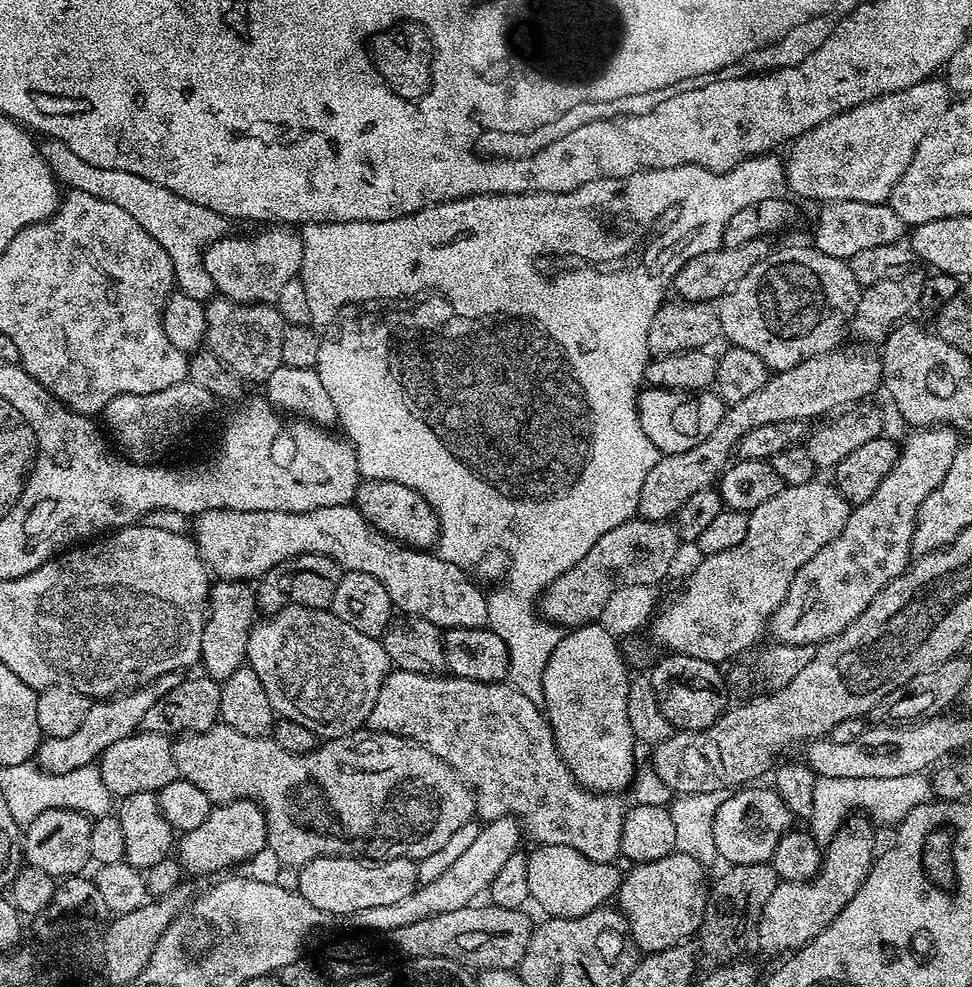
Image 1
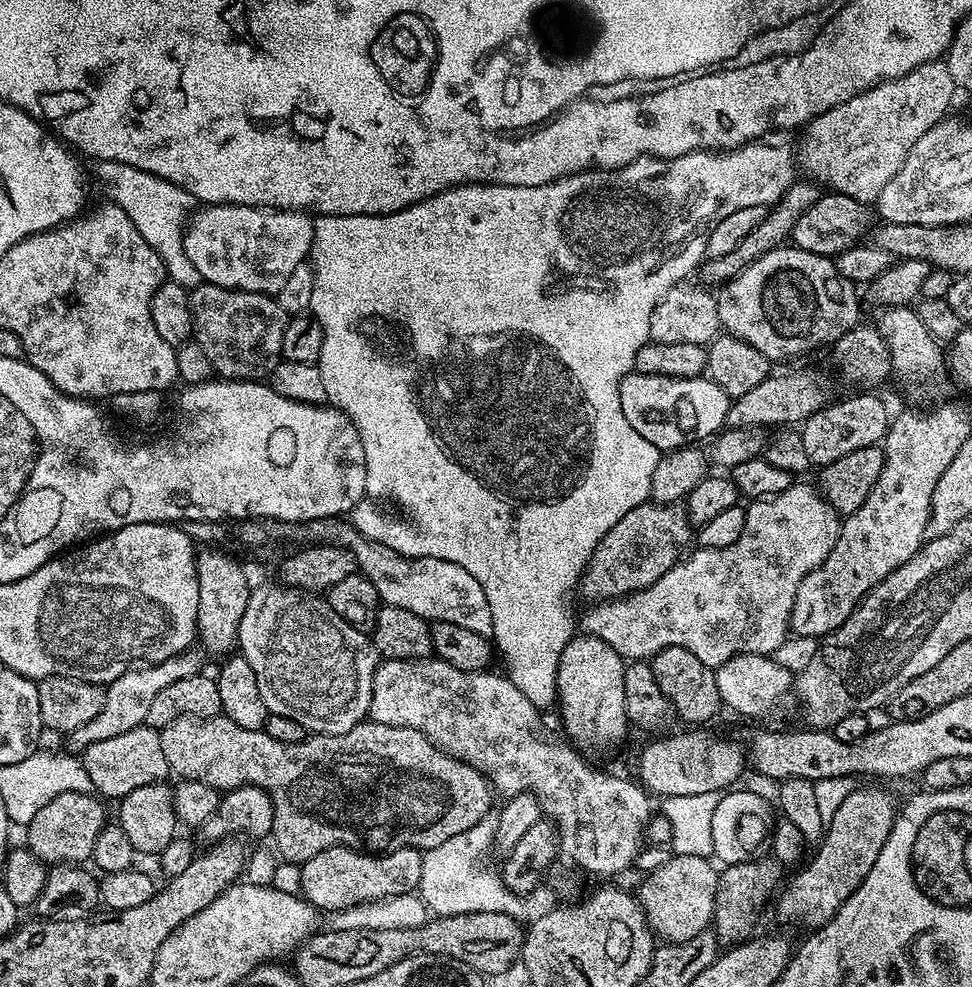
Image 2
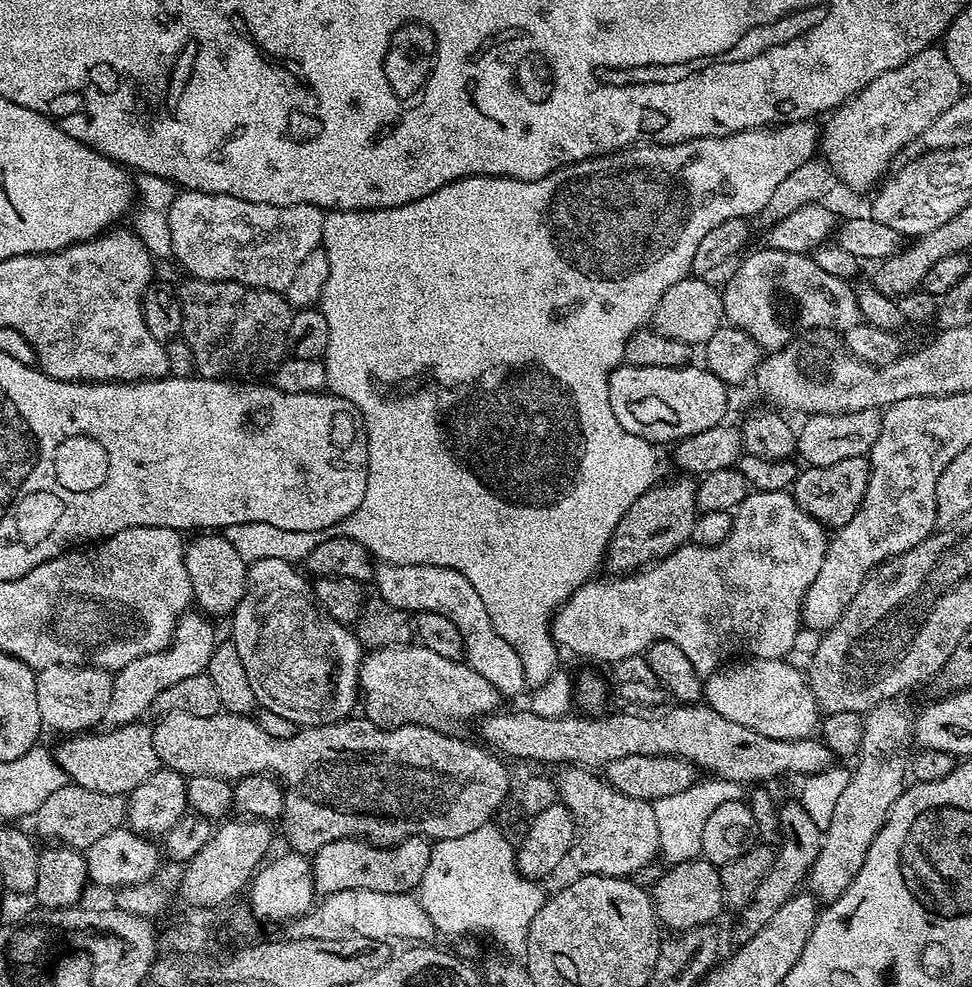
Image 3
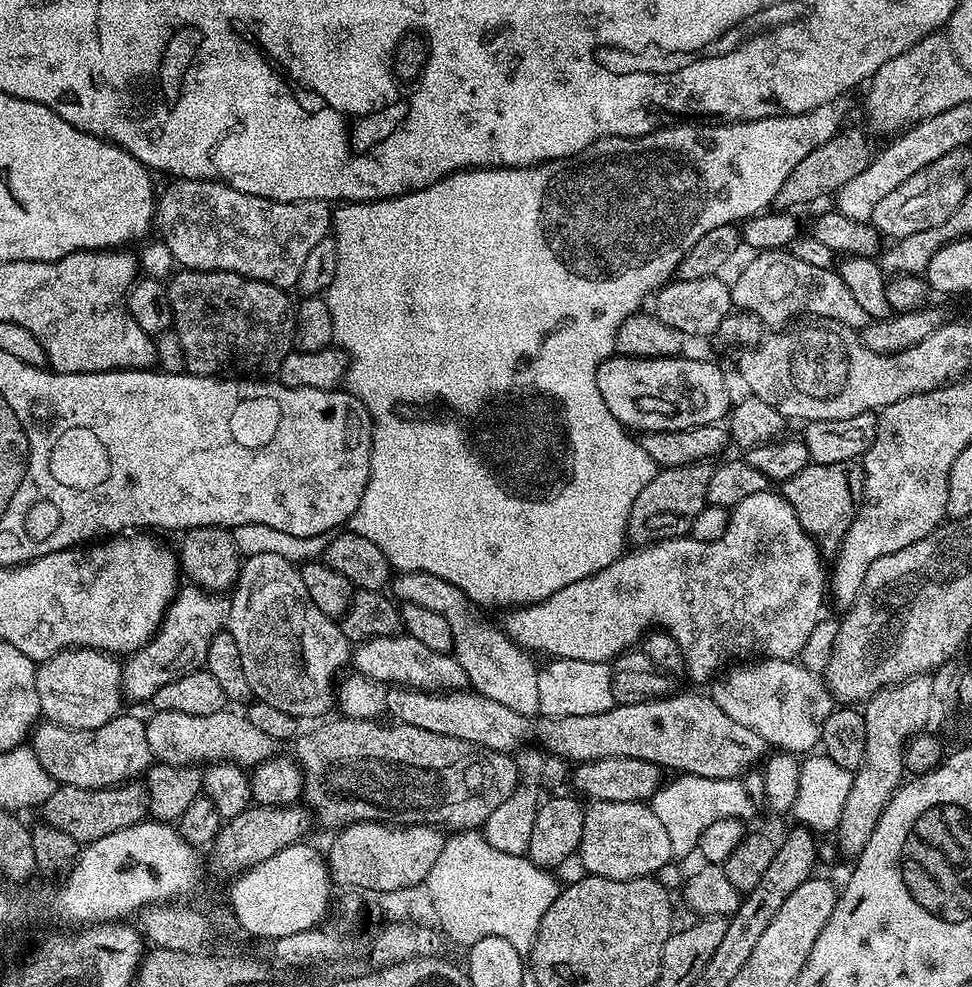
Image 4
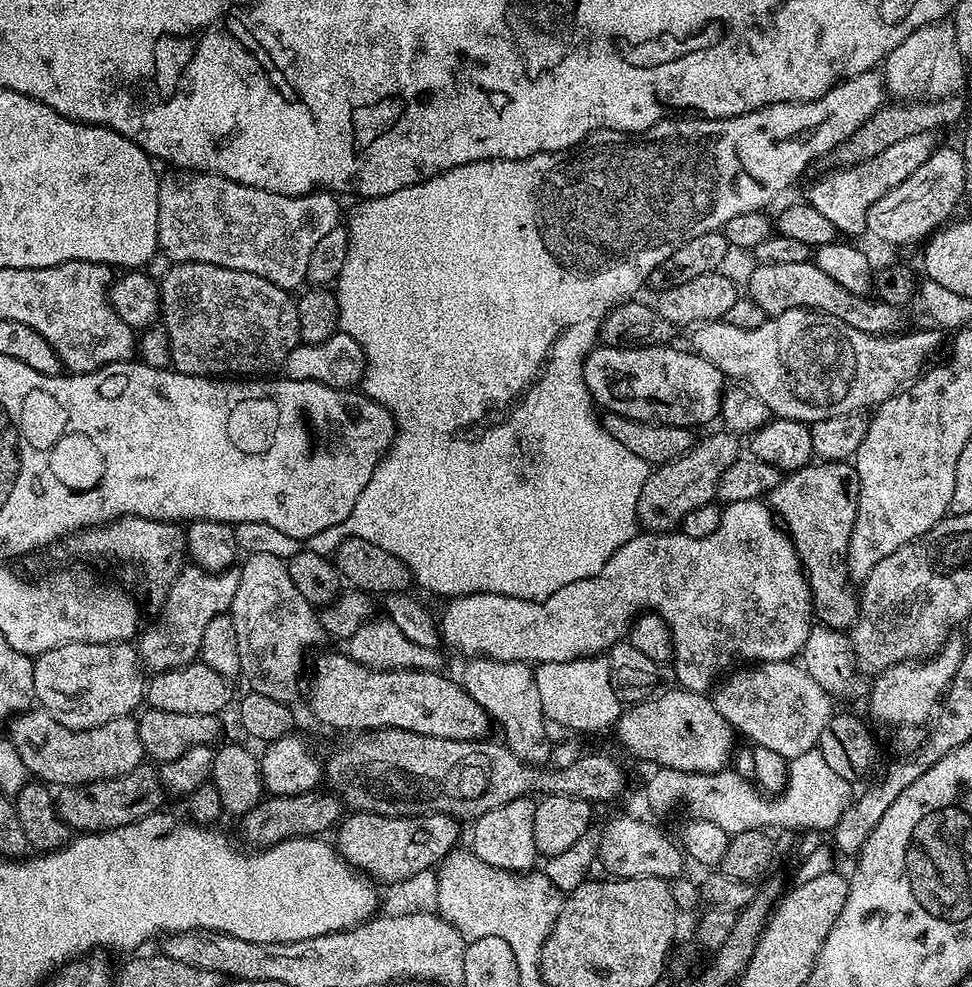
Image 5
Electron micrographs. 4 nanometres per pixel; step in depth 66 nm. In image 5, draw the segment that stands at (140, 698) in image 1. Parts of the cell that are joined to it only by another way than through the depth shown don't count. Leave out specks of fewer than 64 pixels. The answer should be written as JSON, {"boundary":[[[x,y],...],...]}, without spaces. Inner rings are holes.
{"boundary":[[[192,562],[181,568],[166,593],[164,622],[139,637],[143,663],[153,673],[193,663],[199,657],[204,627],[210,623],[210,618],[225,615],[231,609],[239,577],[240,570],[236,566],[222,572],[208,572]]]}

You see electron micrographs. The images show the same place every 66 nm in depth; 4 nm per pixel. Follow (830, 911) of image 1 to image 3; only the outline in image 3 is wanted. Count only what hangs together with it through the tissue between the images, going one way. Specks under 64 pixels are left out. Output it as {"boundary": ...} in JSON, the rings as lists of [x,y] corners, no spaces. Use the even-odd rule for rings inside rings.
{"boundary":[[[904,698],[883,700],[869,712],[863,713],[863,717],[864,733],[858,759],[855,761],[856,768],[851,769],[846,790],[835,805],[828,828],[823,829],[820,853],[808,871],[807,891],[820,902],[837,900],[846,886],[854,882],[894,802],[898,802],[906,787],[906,760],[904,762],[900,757],[900,751],[914,732],[914,708],[912,712]]]}

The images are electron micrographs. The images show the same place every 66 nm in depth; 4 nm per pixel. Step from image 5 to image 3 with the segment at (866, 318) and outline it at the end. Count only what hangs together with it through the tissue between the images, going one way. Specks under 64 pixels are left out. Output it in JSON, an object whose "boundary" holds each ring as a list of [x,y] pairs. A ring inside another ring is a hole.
{"boundary":[[[765,247],[763,251],[743,257],[745,260],[737,266],[736,273],[728,280],[728,285],[723,285],[722,295],[725,321],[748,334],[765,353],[786,347],[795,336],[808,332],[811,328],[845,330],[861,323],[859,304],[849,281],[826,274],[821,266],[815,264],[811,255],[790,254],[770,247]]]}

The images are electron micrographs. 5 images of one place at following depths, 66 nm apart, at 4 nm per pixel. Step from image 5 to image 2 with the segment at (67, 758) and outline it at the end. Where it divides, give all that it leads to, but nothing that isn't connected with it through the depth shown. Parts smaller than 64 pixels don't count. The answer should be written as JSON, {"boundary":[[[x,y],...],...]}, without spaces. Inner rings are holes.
{"boundary":[[[147,726],[126,730],[126,734],[117,734],[115,738],[105,738],[102,742],[94,742],[84,749],[82,763],[93,789],[101,797],[119,798],[130,794],[130,790],[138,790],[138,786],[159,784],[169,775],[159,731]]]}

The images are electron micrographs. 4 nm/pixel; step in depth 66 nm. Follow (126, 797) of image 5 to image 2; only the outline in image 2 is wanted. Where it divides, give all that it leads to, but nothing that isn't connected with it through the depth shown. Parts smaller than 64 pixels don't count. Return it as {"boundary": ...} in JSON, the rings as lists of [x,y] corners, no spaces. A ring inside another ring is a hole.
{"boundary":[[[92,792],[58,794],[54,802],[42,806],[42,810],[38,810],[38,814],[34,814],[32,821],[27,824],[27,848],[48,866],[54,864],[83,865],[91,861],[92,851],[98,842],[98,834],[106,827],[104,808],[99,802],[101,803]]]}

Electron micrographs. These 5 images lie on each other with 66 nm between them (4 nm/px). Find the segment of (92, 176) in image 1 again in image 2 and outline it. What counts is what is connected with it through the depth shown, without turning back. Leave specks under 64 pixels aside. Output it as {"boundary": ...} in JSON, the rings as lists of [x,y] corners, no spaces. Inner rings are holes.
{"boundary":[[[98,160],[95,161],[94,167],[97,174],[104,179],[105,186],[108,187],[107,199],[122,210],[126,210],[130,222],[138,226],[138,234],[142,234],[142,238],[146,238],[146,242],[150,242],[150,246],[154,246],[154,250],[162,258],[167,279],[189,290],[201,283],[198,270],[194,270],[190,258],[186,258],[184,249],[186,225],[194,212],[191,194],[174,186],[174,182],[166,182],[134,166]]]}

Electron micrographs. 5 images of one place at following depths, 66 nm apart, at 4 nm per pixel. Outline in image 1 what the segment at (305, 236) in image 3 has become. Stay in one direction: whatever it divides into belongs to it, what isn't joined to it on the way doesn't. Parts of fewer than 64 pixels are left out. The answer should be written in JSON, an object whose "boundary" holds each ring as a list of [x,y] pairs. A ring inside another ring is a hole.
{"boundary":[[[264,226],[253,236],[231,236],[225,234],[204,249],[206,274],[210,274],[212,287],[219,295],[229,296],[234,302],[243,304],[272,304],[286,282],[297,279],[302,260],[302,242],[299,231],[288,226]]]}

